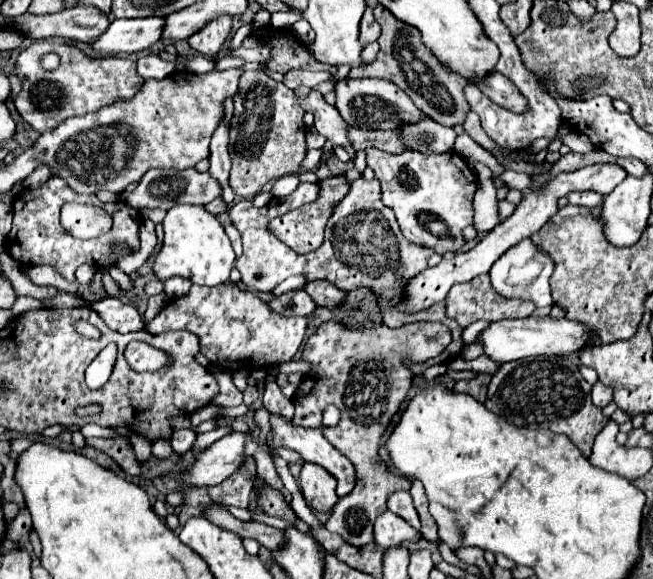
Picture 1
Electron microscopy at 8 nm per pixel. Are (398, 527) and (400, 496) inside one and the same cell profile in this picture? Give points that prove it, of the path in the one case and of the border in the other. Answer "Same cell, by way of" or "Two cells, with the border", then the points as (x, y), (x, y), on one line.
Two cells, with the border (388, 510), (395, 513), (395, 515), (399, 515), (399, 517), (405, 519), (405, 521), (407, 521), (407, 523), (409, 523), (411, 527), (420, 530)

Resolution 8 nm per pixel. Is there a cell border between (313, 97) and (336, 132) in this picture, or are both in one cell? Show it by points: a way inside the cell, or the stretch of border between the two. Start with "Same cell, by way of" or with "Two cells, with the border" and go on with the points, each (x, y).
Same cell, by way of (323, 115)

